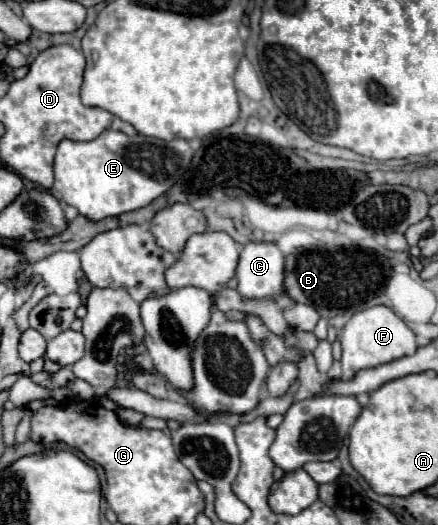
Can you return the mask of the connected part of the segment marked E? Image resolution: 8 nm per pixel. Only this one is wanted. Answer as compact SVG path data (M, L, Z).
M105 130L91 142L75 142L75 140L61 140L57 146L57 156L53 162L55 170L55 184L51 188L63 202L75 206L83 216L89 220L103 220L107 216L119 216L123 212L137 210L141 206L151 204L155 198L165 194L191 166L193 150L189 140L159 140L151 136L127 136L123 132Z

